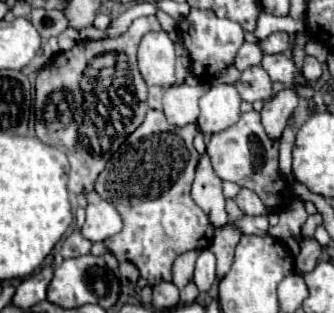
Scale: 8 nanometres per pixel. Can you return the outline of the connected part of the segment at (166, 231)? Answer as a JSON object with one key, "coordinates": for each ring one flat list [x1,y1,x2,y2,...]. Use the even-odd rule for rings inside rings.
{"coordinates":[[149,110,145,116,145,122,119,146,117,154,109,160,109,166,99,174,95,182,95,190,101,198,113,202,113,206,123,216,123,230,115,234,113,238,105,240,105,246,113,256,123,262,133,262,141,276,149,280,149,284,157,282,171,282,171,266,173,260,187,252,187,250,203,250,211,244,213,238,213,226,209,224,209,242,207,242,207,214,193,202,191,198,191,184,195,178,195,168,199,162,197,150,193,148,193,138,197,134,197,126,173,126,165,120,163,112]]}

